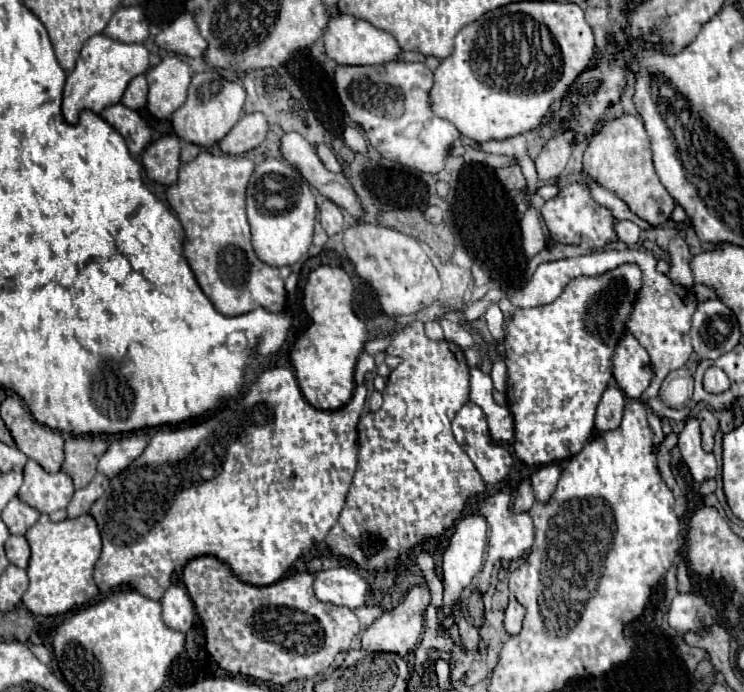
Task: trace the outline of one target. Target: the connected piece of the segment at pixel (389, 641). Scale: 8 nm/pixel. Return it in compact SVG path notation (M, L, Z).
M414 586L404 600L390 612L384 612L378 620L374 620L366 632L362 634L362 650L366 652L396 652L400 656L414 650L416 640L422 634L424 628L424 610L430 604L430 592L426 586Z

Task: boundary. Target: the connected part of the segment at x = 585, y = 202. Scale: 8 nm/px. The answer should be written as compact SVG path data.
M574 182L574 184L566 184L560 188L558 196L544 202L544 206L540 208L540 214L544 216L544 222L550 230L552 240L560 242L560 244L572 244L572 246L580 246L588 252L600 250L610 242L616 242L616 224L618 220L614 218L612 210L598 204L590 192L588 186L584 186L582 182Z

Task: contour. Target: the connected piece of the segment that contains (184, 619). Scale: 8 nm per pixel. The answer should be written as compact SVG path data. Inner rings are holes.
M172 584L162 596L162 618L166 626L188 632L194 622L194 602L182 584Z

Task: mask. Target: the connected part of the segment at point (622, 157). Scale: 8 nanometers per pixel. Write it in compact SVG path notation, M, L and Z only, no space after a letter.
M622 114L618 118L606 120L586 146L584 172L594 176L594 180L598 180L600 184L606 184L606 188L610 188L612 192L618 192L618 196L622 196L622 200L630 204L630 210L642 216L642 220L654 226L662 226L670 222L670 214L676 202L660 184L654 172L650 140L646 136L646 130L640 118L632 114Z

